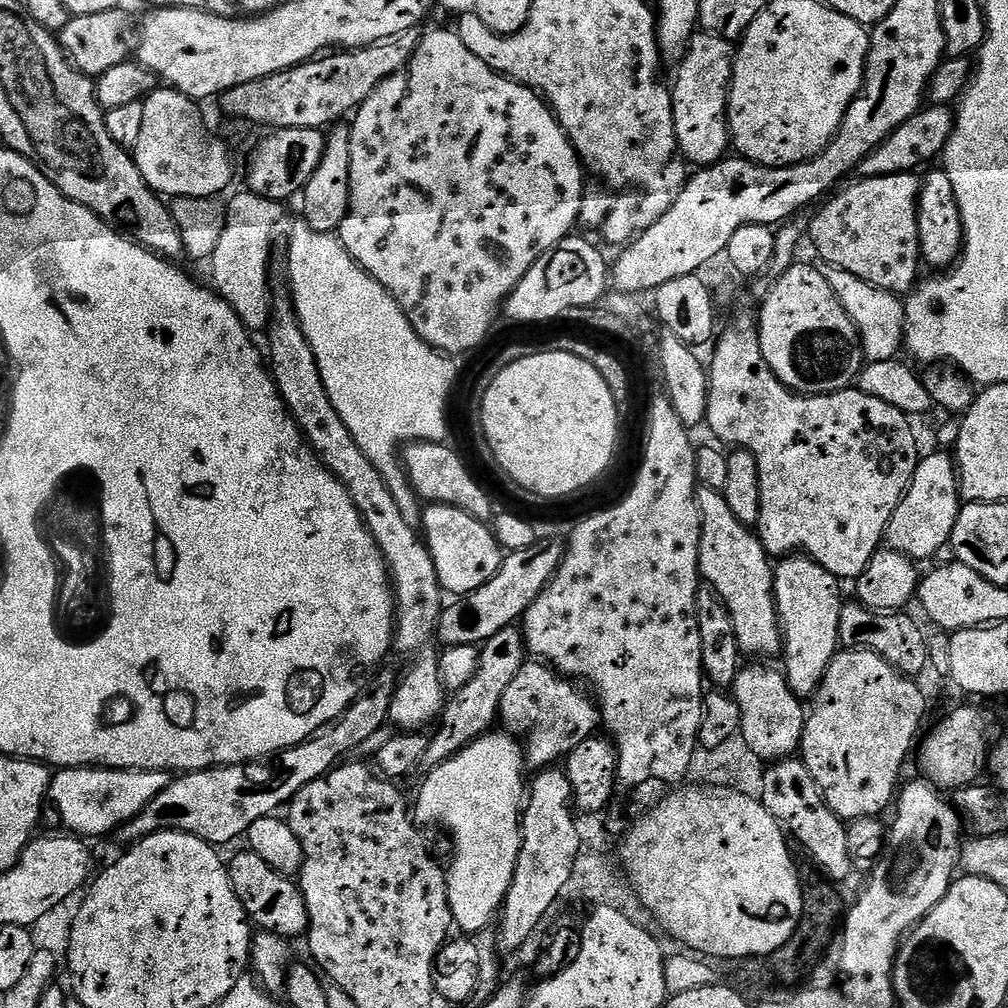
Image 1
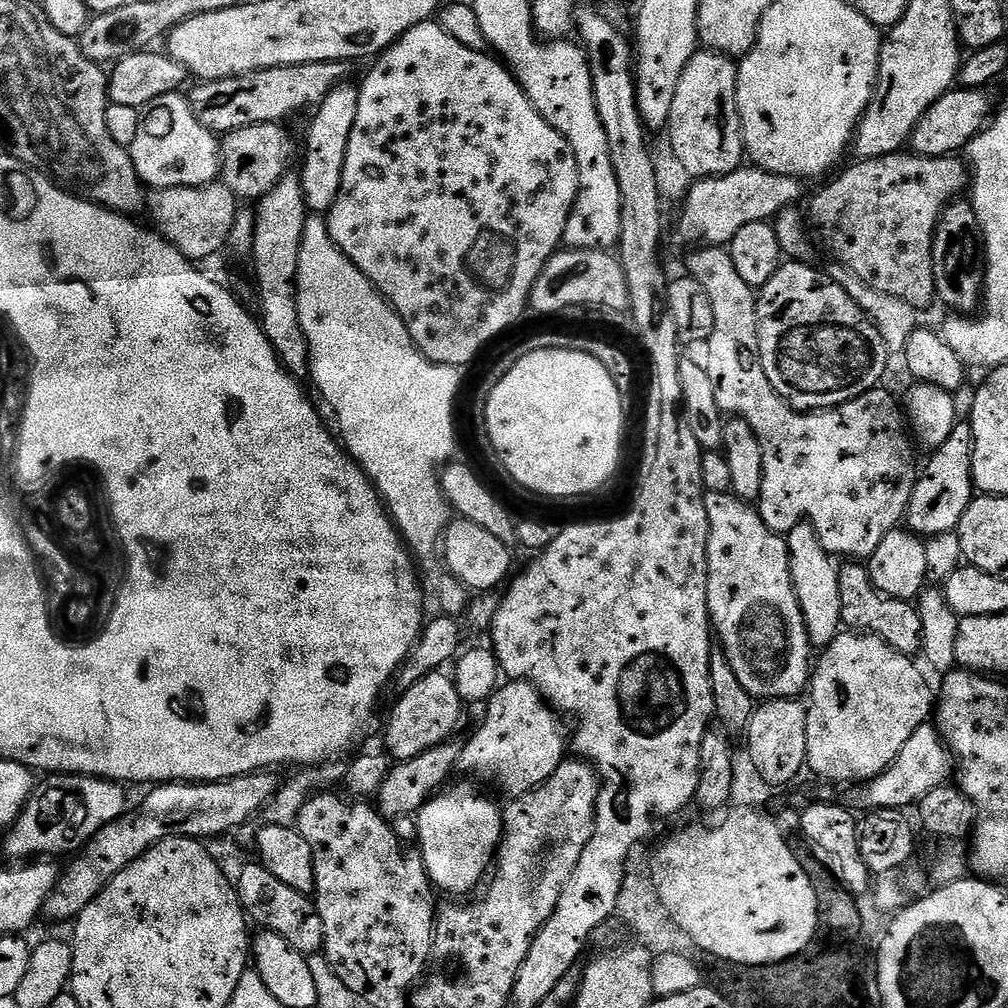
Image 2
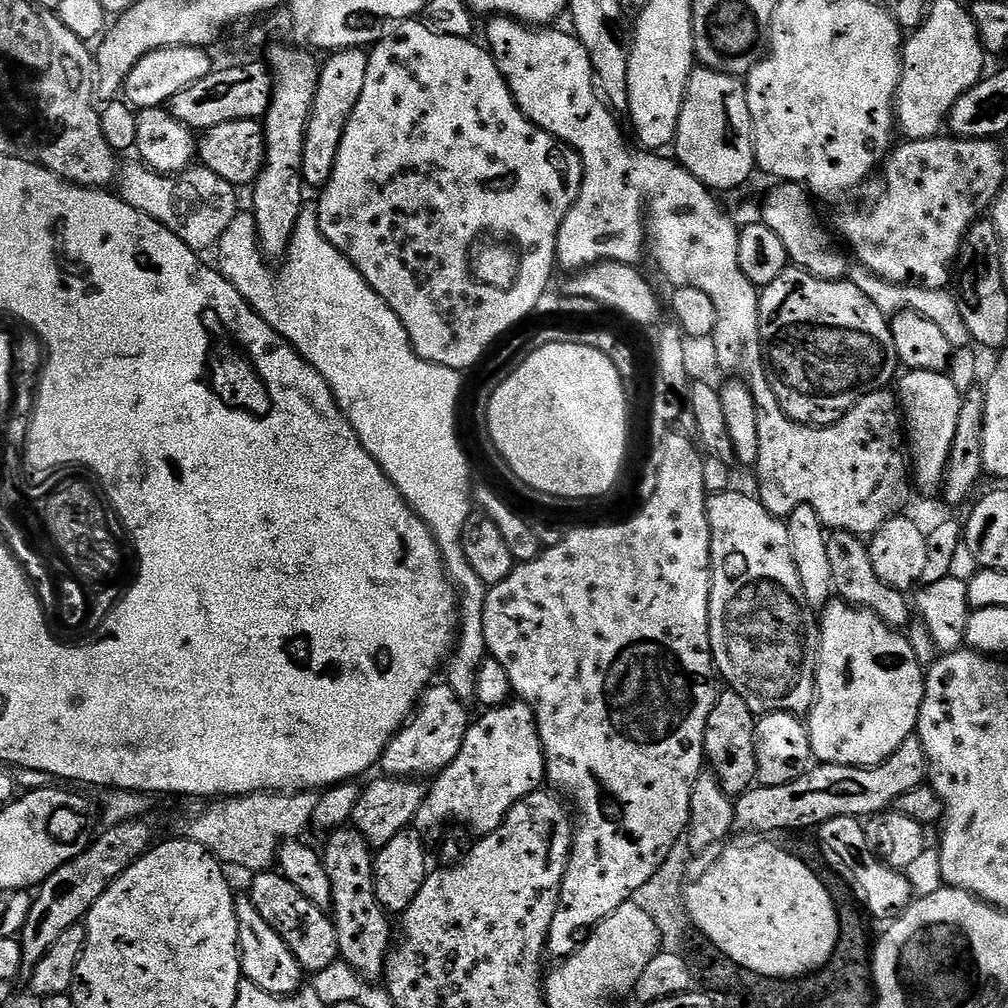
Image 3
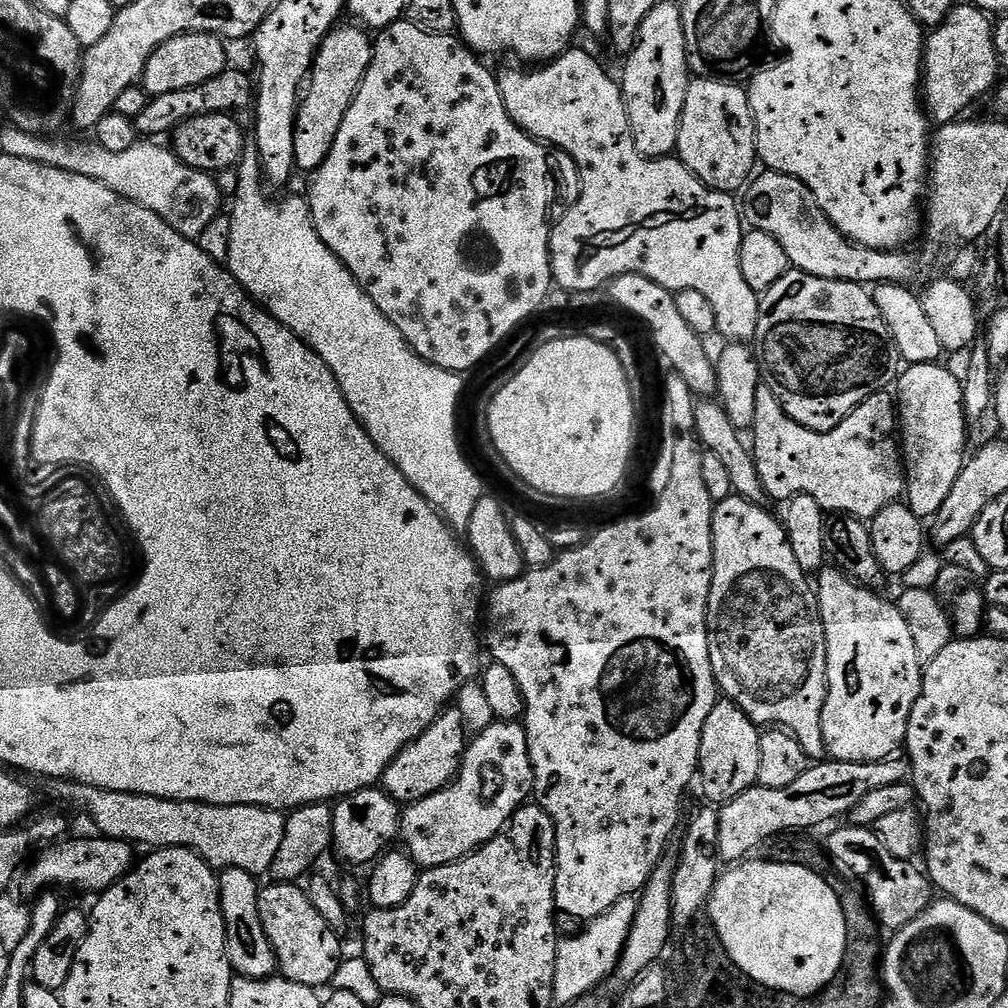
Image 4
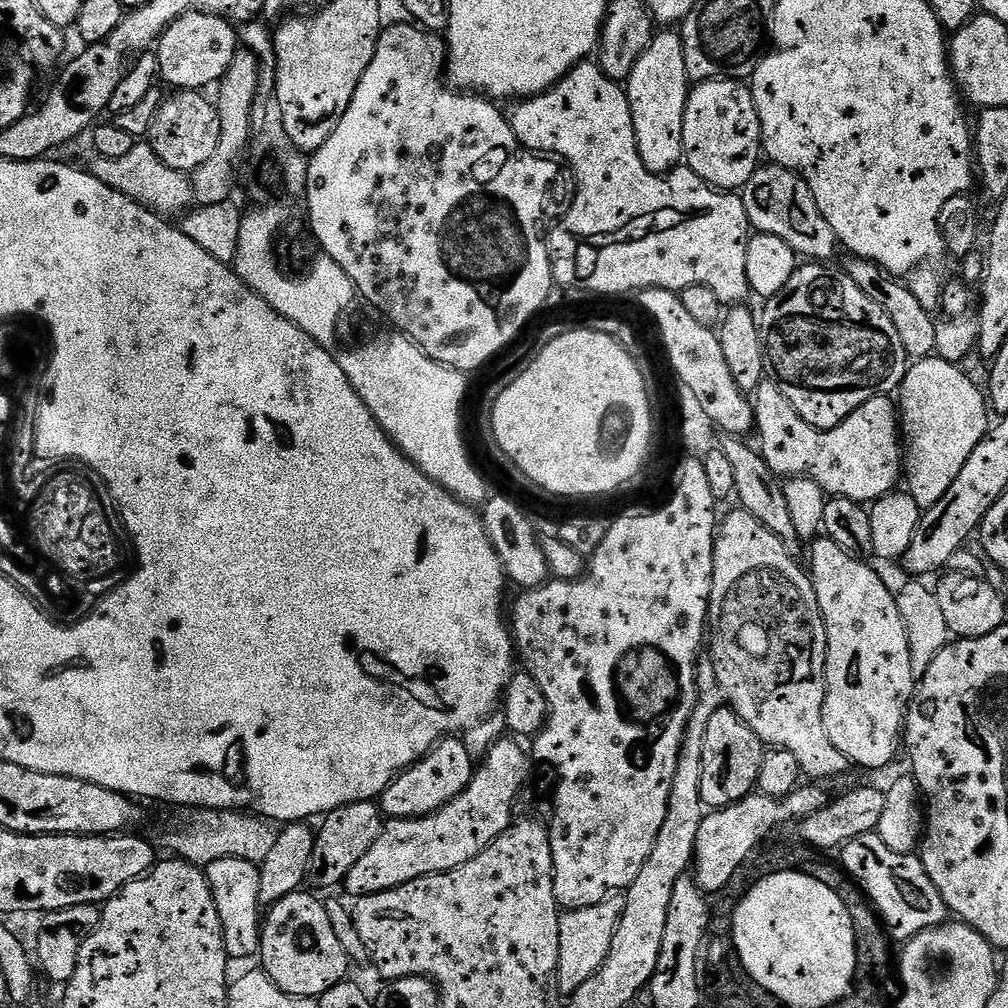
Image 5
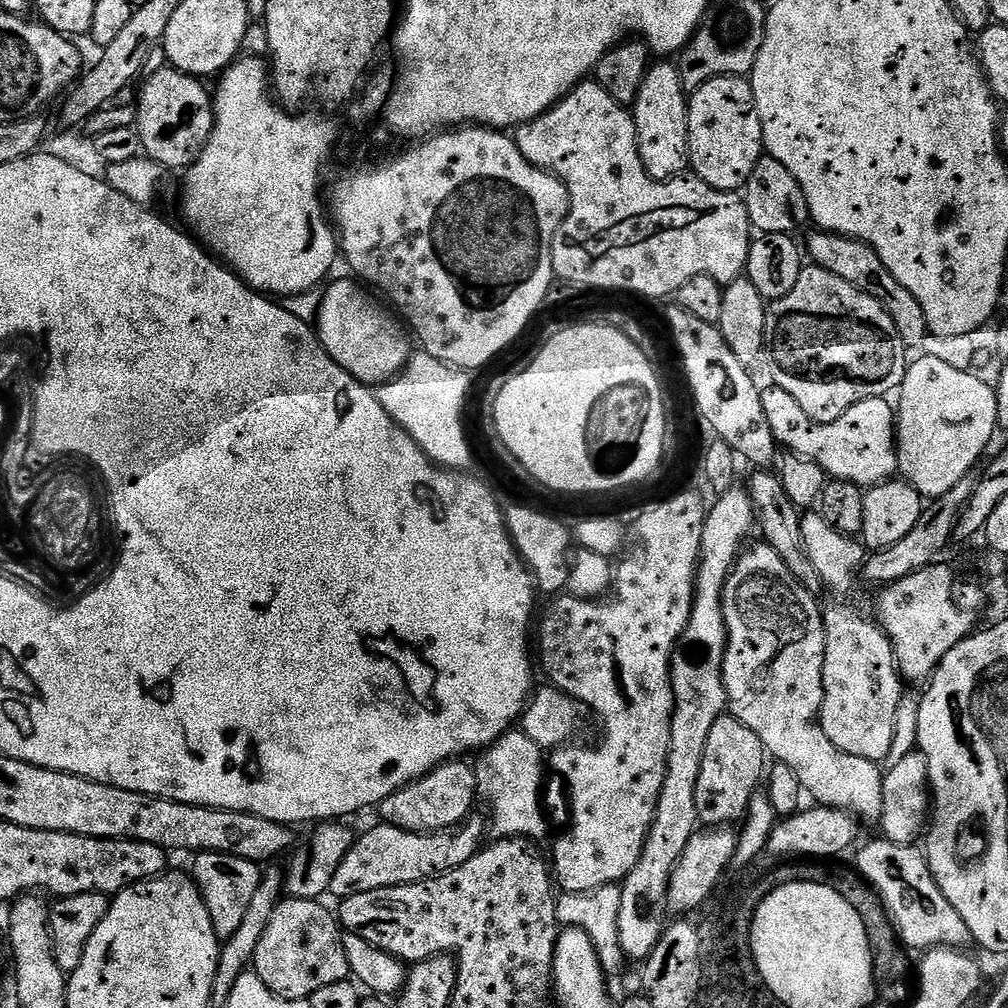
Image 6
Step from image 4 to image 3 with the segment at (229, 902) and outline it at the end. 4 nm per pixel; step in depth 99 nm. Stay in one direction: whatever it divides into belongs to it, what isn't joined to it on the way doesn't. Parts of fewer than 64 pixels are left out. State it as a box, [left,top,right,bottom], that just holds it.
[236,895,306,996]

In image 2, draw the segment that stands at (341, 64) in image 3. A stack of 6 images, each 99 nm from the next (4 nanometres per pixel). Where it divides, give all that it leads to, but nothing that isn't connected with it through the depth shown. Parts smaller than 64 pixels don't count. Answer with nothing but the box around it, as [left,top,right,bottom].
[298,83,359,214]

